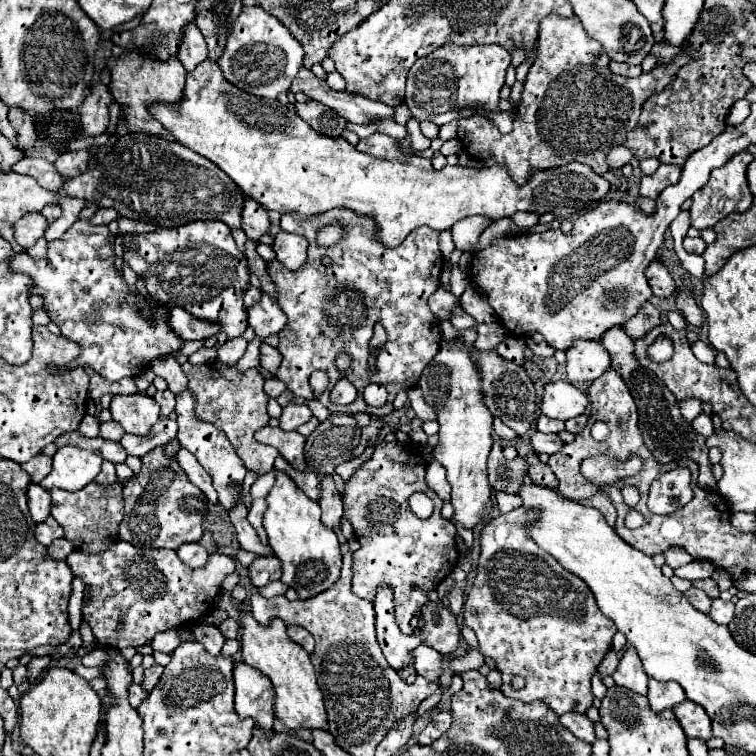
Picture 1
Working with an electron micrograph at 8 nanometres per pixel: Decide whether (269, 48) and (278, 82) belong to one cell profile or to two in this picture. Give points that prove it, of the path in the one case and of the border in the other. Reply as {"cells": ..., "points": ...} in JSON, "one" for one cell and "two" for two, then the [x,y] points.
{"cells":"one","points":[[281,81]]}

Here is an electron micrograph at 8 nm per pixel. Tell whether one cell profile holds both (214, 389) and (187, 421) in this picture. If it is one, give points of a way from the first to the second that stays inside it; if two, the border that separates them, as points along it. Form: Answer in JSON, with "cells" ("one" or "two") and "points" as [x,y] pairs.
{"cells":"two","points":[[187,388],[195,395],[196,415],[202,421],[213,423],[226,434],[238,457],[244,462],[247,472]]}

